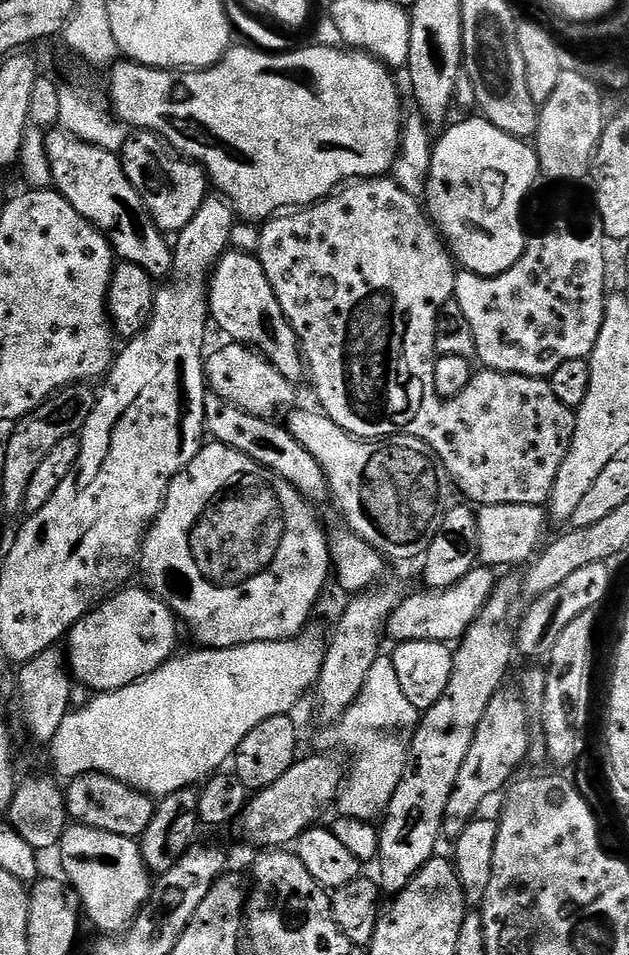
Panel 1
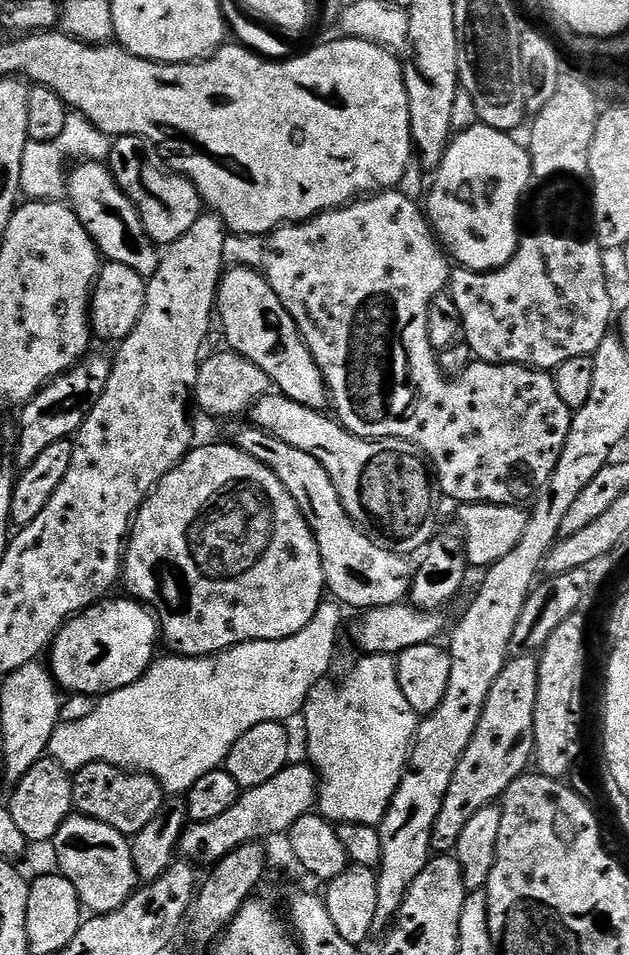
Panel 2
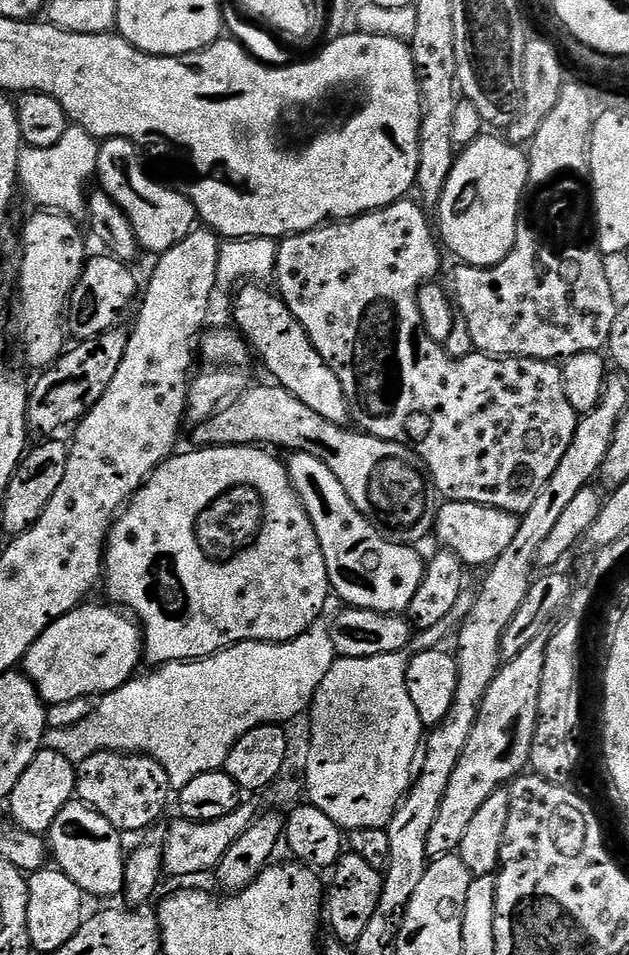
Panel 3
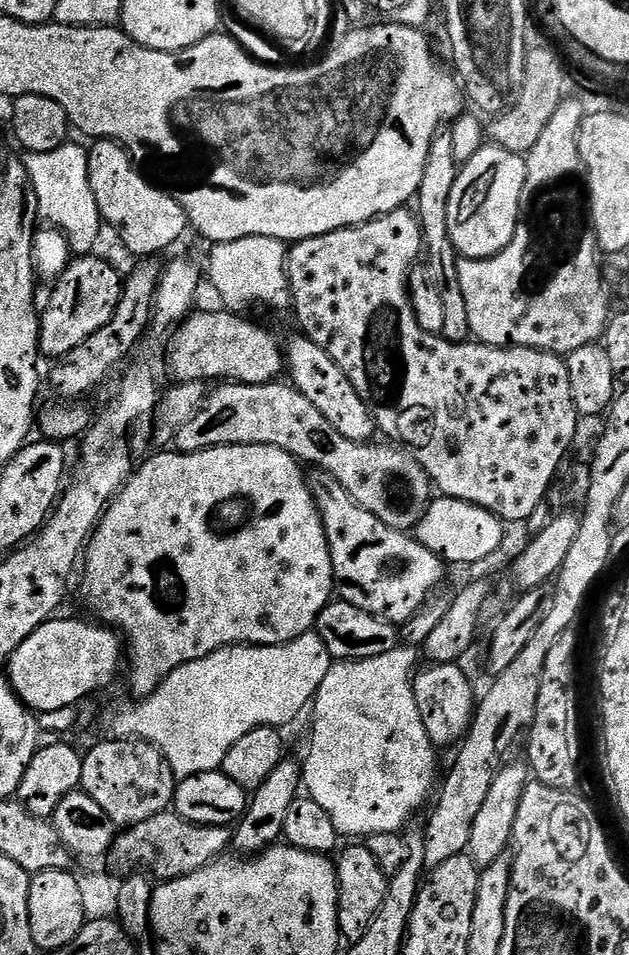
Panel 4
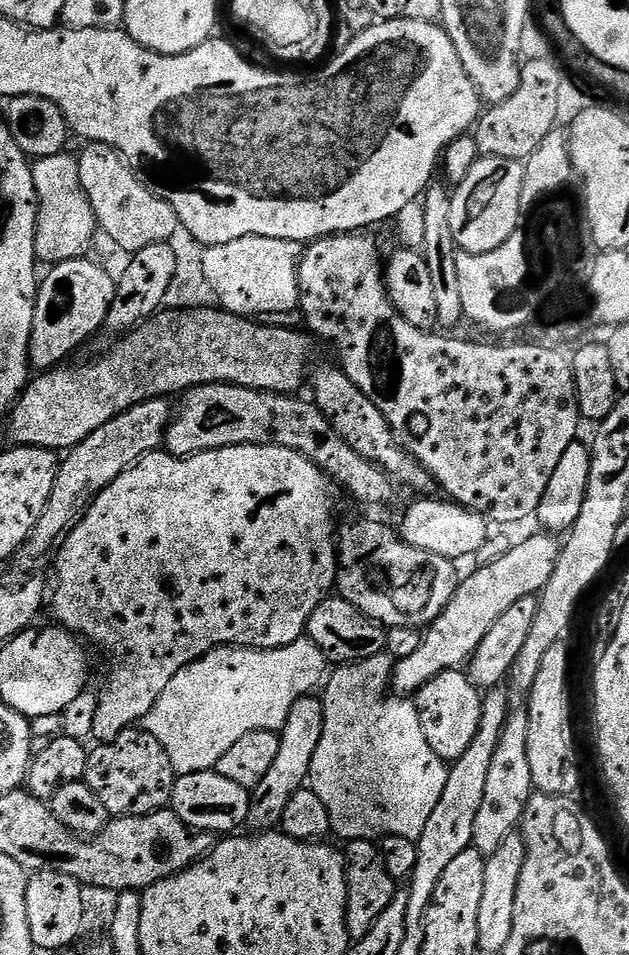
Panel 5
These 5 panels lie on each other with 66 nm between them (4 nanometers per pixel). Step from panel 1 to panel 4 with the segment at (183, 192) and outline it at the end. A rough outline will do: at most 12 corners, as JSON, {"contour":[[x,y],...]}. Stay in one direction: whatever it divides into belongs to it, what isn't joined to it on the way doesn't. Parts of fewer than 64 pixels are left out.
{"contour":[[123,144],[88,148],[101,221],[136,258],[159,257],[187,214]]}

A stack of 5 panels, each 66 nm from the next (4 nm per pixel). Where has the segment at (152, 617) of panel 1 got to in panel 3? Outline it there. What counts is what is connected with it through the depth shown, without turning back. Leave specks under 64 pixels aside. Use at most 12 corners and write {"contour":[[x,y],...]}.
{"contour":[[85,602],[24,656],[45,705],[107,696],[137,675],[142,629]]}

